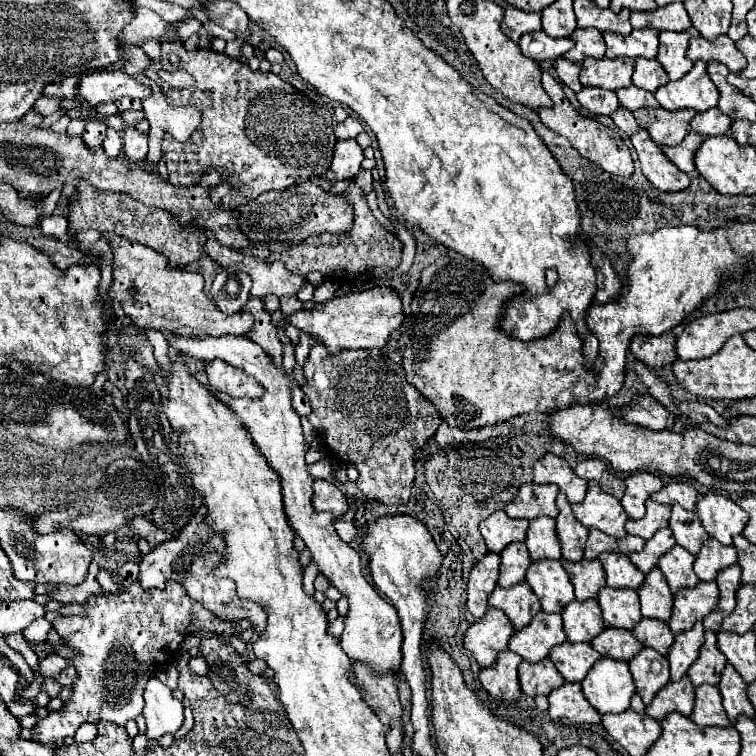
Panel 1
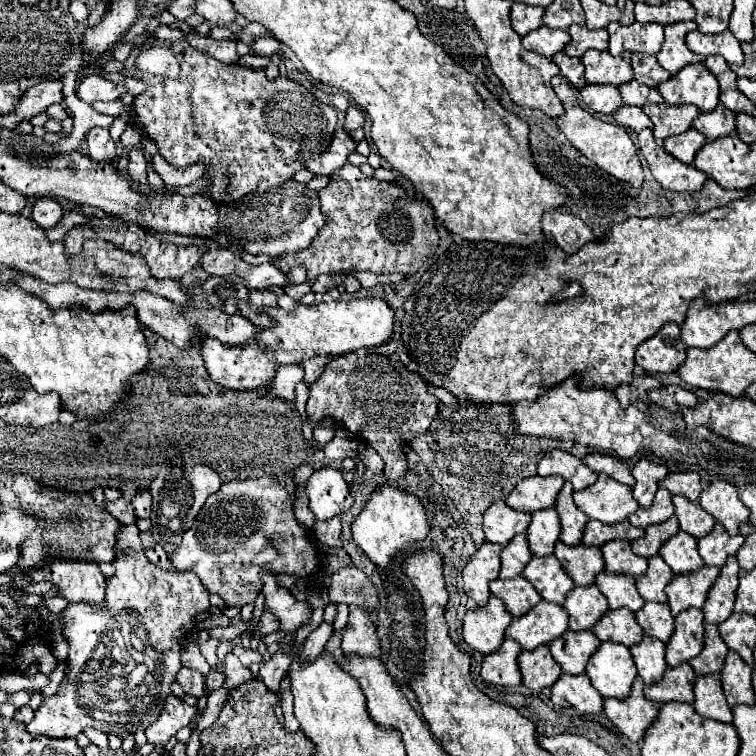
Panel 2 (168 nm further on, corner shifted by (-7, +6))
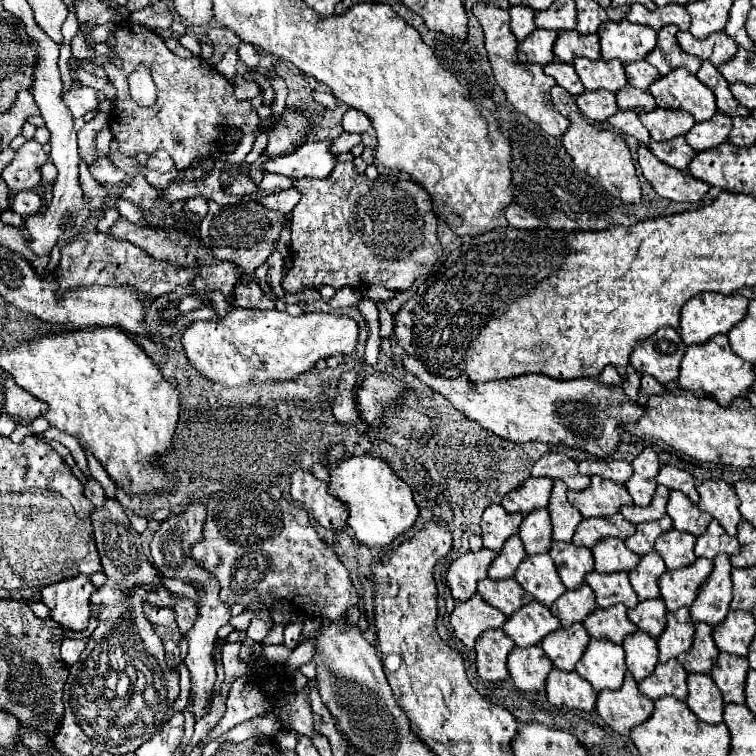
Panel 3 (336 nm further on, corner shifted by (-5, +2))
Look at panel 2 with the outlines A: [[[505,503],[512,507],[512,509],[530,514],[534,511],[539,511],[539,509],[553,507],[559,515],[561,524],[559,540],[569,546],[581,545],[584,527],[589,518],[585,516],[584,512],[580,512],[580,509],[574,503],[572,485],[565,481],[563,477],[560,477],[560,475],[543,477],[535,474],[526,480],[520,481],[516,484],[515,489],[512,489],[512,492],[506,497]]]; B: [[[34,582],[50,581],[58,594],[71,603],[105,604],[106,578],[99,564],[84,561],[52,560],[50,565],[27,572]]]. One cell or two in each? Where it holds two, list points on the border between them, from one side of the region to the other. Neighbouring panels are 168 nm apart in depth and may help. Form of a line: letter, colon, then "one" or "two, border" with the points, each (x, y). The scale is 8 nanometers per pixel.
A: two, border (564, 480), (555, 495), (554, 507)
B: one

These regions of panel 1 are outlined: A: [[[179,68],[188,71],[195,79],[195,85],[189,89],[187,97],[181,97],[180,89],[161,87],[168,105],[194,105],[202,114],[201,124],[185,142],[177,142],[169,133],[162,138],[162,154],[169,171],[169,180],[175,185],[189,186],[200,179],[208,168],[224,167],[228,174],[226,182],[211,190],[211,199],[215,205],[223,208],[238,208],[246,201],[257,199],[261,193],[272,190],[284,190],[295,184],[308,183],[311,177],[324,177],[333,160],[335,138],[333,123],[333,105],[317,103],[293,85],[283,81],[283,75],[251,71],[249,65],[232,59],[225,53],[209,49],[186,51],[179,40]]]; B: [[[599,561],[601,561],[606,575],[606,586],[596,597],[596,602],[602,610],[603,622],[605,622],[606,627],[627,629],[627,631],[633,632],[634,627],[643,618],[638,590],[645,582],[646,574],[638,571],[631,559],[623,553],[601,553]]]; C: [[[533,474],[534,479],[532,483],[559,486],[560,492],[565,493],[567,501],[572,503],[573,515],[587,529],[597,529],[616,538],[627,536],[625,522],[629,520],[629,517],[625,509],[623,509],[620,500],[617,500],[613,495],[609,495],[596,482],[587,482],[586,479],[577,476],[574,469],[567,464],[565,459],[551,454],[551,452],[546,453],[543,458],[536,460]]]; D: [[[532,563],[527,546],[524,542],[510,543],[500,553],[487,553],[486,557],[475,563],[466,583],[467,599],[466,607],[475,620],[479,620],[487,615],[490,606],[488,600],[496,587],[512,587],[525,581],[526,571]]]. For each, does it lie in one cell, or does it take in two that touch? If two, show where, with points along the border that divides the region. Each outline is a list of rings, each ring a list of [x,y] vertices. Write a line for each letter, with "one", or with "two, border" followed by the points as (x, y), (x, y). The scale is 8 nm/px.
A: one
B: two, border (606, 586), (612, 588), (633, 588), (637, 592)
C: two, border (588, 482), (584, 497), (579, 502), (572, 504)
D: two, border (498, 554), (498, 570), (498, 585)

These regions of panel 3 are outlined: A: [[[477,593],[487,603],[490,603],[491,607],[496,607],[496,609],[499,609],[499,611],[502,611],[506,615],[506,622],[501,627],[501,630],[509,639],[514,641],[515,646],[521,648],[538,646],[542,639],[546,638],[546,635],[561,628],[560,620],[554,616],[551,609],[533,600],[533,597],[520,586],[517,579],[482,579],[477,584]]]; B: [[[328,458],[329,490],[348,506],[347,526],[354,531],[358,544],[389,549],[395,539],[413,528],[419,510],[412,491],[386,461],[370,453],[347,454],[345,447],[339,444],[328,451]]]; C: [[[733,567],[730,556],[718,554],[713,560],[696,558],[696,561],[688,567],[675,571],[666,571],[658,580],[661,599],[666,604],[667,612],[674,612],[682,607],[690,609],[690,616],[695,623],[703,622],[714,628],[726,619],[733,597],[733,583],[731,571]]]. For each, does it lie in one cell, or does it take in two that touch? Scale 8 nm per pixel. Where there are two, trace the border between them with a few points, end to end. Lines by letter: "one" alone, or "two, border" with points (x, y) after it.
A: two, border (533, 600), (519, 607), (507, 617)
B: one
C: two, border (713, 560), (711, 572), (700, 587), (696, 598), (689, 608)

